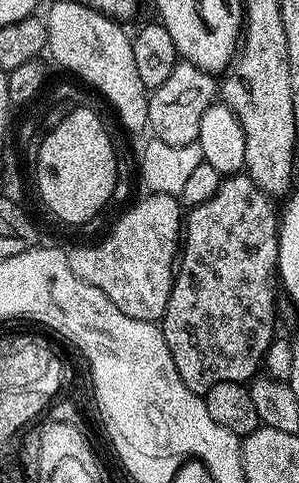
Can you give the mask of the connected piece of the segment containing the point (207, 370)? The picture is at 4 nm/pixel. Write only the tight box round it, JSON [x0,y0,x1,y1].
[161,173,281,393]

